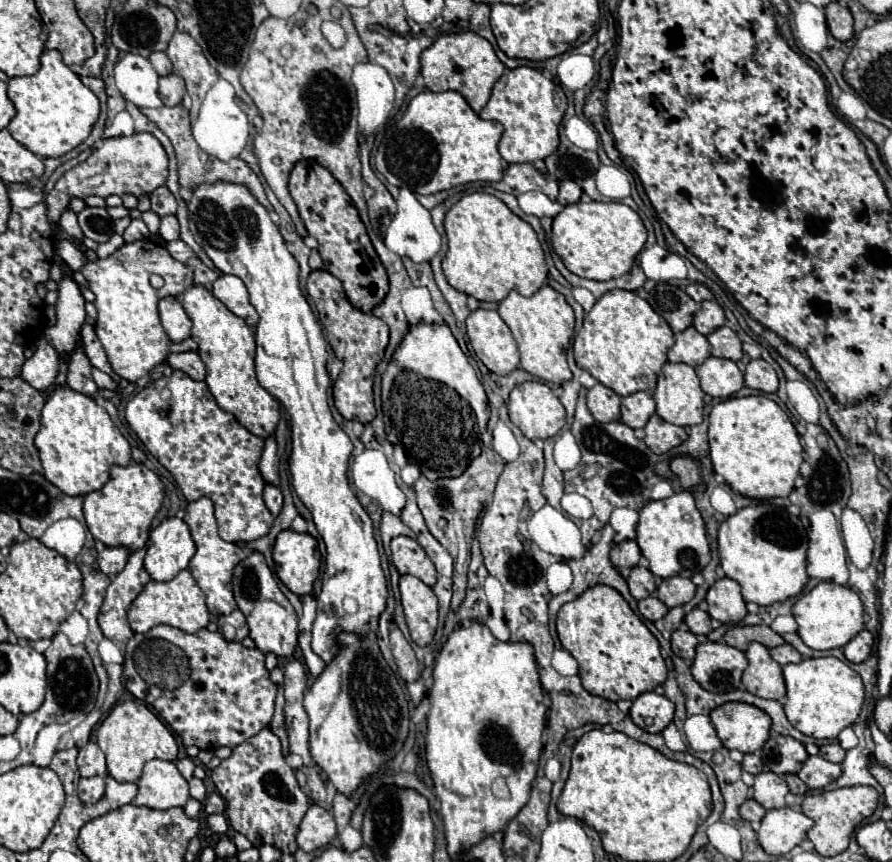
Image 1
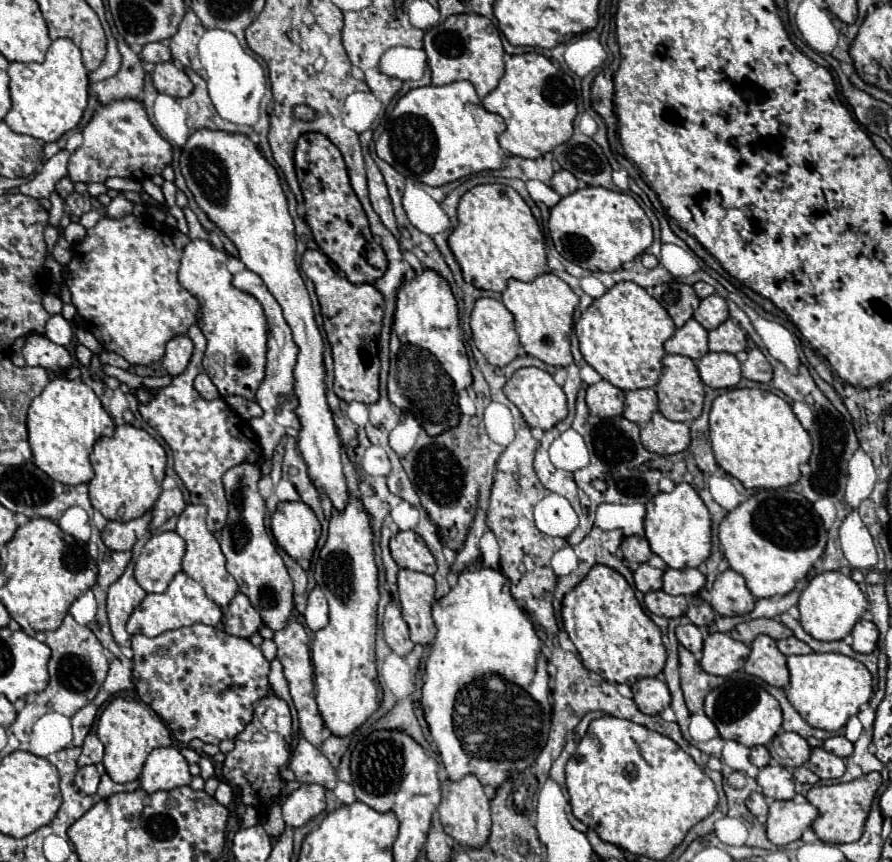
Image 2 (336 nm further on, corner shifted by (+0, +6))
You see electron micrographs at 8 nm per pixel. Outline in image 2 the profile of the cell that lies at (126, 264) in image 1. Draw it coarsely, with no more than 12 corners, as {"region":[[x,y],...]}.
{"region":[[103,214],[61,266],[103,350],[163,358],[197,322],[153,216]]}

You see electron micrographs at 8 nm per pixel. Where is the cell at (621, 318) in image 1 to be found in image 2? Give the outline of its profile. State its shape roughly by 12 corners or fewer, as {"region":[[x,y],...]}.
{"region":[[635,282],[575,324],[581,354],[619,390],[657,384],[675,324]]}

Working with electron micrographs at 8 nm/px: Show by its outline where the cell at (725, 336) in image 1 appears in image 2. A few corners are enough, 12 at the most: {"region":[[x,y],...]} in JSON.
{"region":[[733,320],[709,332],[711,352],[737,354],[747,348]]}

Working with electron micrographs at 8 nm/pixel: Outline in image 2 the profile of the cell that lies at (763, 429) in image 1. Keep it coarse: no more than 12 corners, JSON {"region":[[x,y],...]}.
{"region":[[773,392],[713,400],[717,464],[747,490],[785,488],[811,436]]}

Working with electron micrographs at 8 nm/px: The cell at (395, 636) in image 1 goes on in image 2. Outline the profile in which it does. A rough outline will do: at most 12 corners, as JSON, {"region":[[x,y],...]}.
{"region":[[387,604],[383,616],[385,642],[405,656],[413,650],[401,608]]}

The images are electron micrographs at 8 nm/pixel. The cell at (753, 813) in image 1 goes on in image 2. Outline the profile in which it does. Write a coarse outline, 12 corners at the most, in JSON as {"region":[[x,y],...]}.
{"region":[[761,792],[749,794],[747,808],[753,816],[767,816],[767,798]]}

